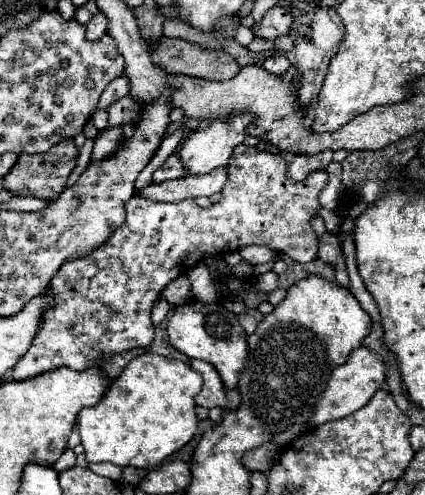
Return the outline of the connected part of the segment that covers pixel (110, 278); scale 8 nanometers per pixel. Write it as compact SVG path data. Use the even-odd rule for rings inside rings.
M239 144L229 158L229 180L221 192L221 200L209 208L199 208L195 200L181 202L151 202L141 196L133 196L125 204L125 222L107 238L105 244L81 258L67 260L59 272L51 278L47 292L53 298L53 306L43 312L39 330L21 360L13 366L9 380L29 380L67 366L71 370L87 370L103 366L113 354L123 354L131 348L145 348L153 342L155 326L151 322L151 310L159 300L165 286L183 276L189 268L195 268L205 256L217 256L241 250L243 246L261 244L275 252L285 252L295 262L311 262L317 256L317 234L311 228L311 218L321 208L319 194L327 184L327 172L311 172L305 180L289 180L287 162L281 154L257 150L255 146Z

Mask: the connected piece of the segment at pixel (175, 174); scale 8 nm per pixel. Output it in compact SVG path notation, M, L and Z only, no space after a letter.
M171 154L163 162L163 166L153 172L153 184L161 184L161 182L167 182L167 180L173 180L173 178L181 178L181 176L183 176L183 166L181 166L179 158L175 154Z

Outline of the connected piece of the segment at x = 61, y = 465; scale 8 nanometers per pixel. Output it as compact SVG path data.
M67 448L63 454L61 454L61 458L55 462L55 470L57 472L63 472L63 470L67 470L67 468L71 468L71 466L75 466L75 452L71 450L71 448Z

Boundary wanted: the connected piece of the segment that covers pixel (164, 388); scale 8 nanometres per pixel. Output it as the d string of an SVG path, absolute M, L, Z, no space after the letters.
M145 352L133 358L115 378L99 404L83 408L77 418L87 462L157 468L197 434L195 396L203 378L185 362Z

